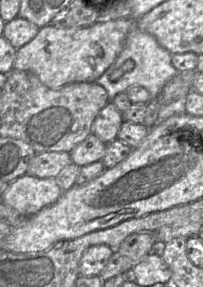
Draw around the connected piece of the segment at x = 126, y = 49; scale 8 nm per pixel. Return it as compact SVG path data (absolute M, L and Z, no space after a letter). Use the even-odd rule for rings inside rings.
M136 29L127 34L123 49L115 61L95 82L105 88L110 101L112 101L117 94L126 92L126 90L132 86L144 87L150 93L151 100L158 101L158 96L164 85L177 73L178 70L171 63L171 54L162 48L152 35ZM127 60L134 62L134 68L124 73L118 80L111 81L111 74L121 68Z

